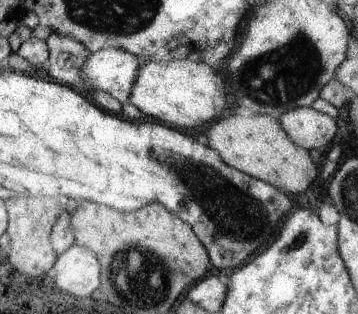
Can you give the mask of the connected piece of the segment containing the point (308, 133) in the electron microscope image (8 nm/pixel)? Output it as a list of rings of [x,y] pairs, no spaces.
[[[299,107],[282,114],[278,121],[301,148],[324,150],[336,135],[336,120],[312,107]]]

